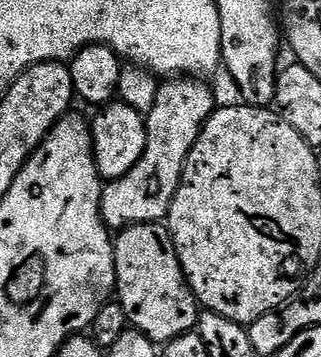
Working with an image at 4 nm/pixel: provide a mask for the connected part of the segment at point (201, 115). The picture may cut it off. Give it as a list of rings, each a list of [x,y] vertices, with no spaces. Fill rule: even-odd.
[[[167,79],[157,91],[157,103],[145,114],[147,142],[145,151],[133,167],[121,179],[104,184],[101,215],[108,230],[122,231],[128,225],[159,223],[171,209],[177,187],[181,183],[183,168],[189,151],[195,146],[203,124],[217,108],[211,89],[199,79]]]

